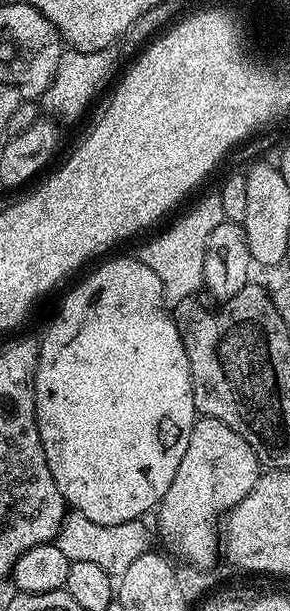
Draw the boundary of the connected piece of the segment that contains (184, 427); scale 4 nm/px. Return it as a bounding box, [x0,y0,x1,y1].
[34,256,196,524]

